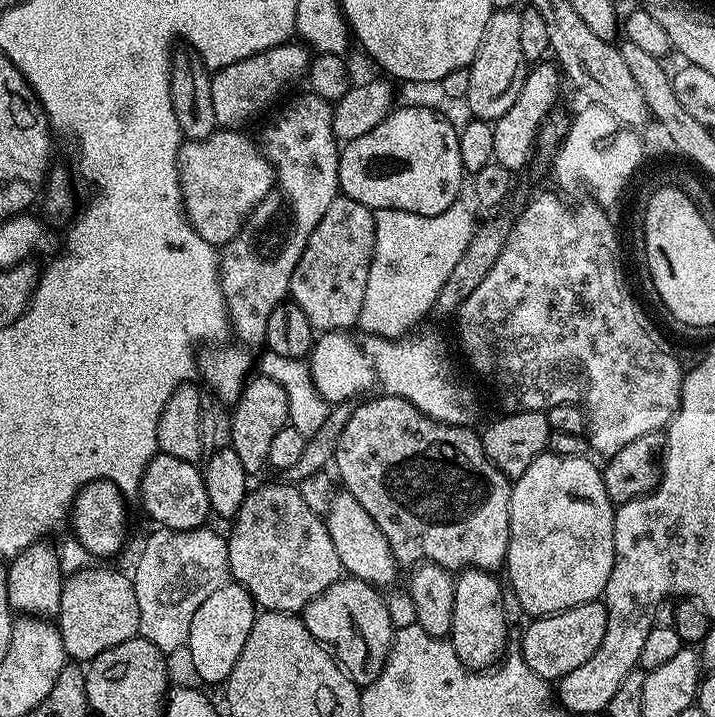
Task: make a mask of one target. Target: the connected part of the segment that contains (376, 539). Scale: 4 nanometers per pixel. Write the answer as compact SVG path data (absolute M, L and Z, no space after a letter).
M340 490L333 495L330 510L326 514L326 523L330 539L334 541L334 551L338 554L340 567L349 577L364 580L380 590L392 586L387 584L395 582L398 565L390 550L390 542L386 542L386 536L382 534L382 530L378 530L378 522L374 522L374 518L366 514L362 502L358 502L354 494Z

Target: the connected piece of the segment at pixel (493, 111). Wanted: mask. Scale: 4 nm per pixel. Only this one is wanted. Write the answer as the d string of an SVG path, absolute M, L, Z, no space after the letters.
M512 8L495 9L486 22L481 45L468 68L470 90L466 105L472 111L471 115L477 120L489 122L502 118L502 114L514 106L514 98L518 98L518 90L522 90L522 82L529 71L529 61L522 54L520 12Z

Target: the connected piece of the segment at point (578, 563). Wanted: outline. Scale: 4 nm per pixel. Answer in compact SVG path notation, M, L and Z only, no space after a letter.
M545 451L530 466L526 466L526 474L515 477L512 485L512 497L510 498L510 546L508 547L508 558L506 561L506 573L508 572L507 583L510 585L510 592L516 595L520 608L529 612L529 617L552 616L556 612L565 612L579 604L589 604L591 600L600 600L604 594L604 587L610 578L610 570L614 570L614 518L616 508L612 499L606 494L604 485L604 473L599 467L591 464L588 456L559 456L550 451Z

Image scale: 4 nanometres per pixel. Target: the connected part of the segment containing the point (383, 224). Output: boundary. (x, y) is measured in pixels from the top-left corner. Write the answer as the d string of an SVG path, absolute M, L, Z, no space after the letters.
M464 202L454 203L433 216L385 208L375 209L374 215L376 241L358 328L370 336L395 340L411 333L419 325L416 323L433 311L446 278L470 244L474 221Z

